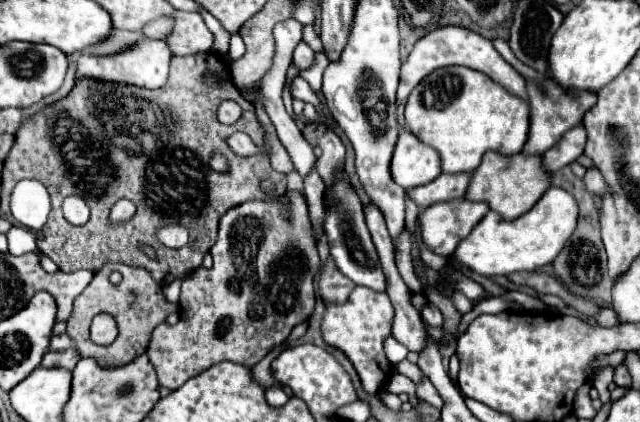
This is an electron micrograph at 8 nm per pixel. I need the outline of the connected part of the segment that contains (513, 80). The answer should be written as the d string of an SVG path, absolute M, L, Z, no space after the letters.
M443 26L437 30L431 30L429 34L425 34L423 38L419 38L413 46L413 50L409 52L405 64L401 66L401 78L399 78L399 88L397 88L397 106L405 104L411 90L433 70L437 68L445 68L445 66L467 66L479 72L485 72L487 76L491 76L493 80L497 80L499 84L505 84L515 96L521 96L523 100L527 100L527 92L525 92L525 80L521 78L521 74L507 64L497 50L493 48L491 40L483 38L481 34L475 34L469 28L463 26Z

